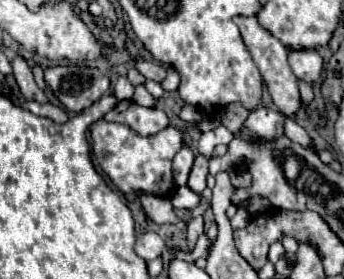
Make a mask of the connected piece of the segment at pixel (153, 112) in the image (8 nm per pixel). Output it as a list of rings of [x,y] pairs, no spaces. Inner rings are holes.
[[[120,101],[112,111],[104,115],[106,121],[124,123],[138,135],[156,135],[164,127],[168,127],[168,117],[162,109],[156,107],[140,107],[134,101]]]

